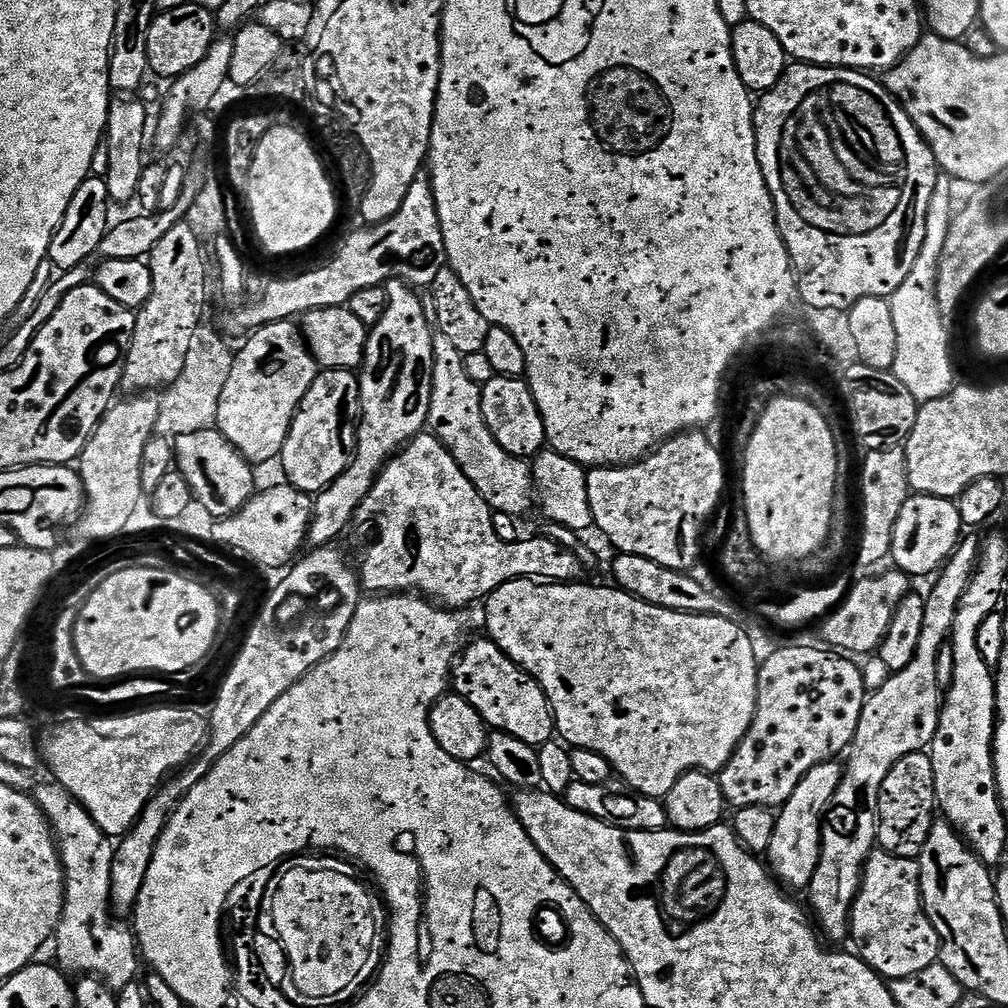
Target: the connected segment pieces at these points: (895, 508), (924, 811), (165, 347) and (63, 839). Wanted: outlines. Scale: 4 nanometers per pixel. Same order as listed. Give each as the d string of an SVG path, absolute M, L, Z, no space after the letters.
M903 447L871 449L862 466L862 536L858 560L864 566L874 566L891 555L893 528L898 513L910 495L908 471Z
M927 751L906 754L906 758L894 762L894 770L890 770L890 774L886 774L886 782L882 782L876 815L878 817L876 843L883 851L907 860L916 860L922 854L922 846L926 846L926 838L930 838L930 830L938 816L934 790L934 766L931 755Z
M183 222L167 231L147 257L152 293L136 312L134 338L124 363L122 384L125 389L164 390L175 385L182 374L191 343L202 328L200 319L208 304L208 268L204 265L204 248L200 240L201 235Z
M47 783L34 792L34 799L52 825L64 867L64 909L54 937L55 963L65 973L80 972L76 974L97 977L113 992L121 992L137 979L136 971L142 968L142 957L133 929L129 925L127 928L125 921L114 915L112 867L116 849L98 822L86 814L83 806L62 785Z

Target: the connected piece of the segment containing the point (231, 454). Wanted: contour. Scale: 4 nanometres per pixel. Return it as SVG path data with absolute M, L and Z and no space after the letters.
M215 427L182 434L174 440L175 467L186 478L197 505L201 504L212 518L232 516L257 491L253 465Z

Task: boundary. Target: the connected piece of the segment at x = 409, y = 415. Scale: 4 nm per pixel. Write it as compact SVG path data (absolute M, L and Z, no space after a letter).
M403 280L386 284L388 305L381 320L370 328L365 344L364 363L359 369L360 419L356 453L350 466L326 490L315 493L307 543L327 548L356 520L356 511L374 486L384 465L428 424L434 360L434 328L429 313L417 293Z

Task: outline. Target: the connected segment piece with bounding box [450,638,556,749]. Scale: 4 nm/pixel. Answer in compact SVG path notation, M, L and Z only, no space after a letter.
M481 638L481 640L474 641L472 645L470 644L461 651L452 669L450 684L455 695L470 702L470 706L478 710L478 714L489 729L514 734L514 738L522 738L522 742L526 742L531 748L537 749L547 740L553 739L556 723L552 721L552 708L548 705L548 699L540 683L529 672L523 672L493 640Z

